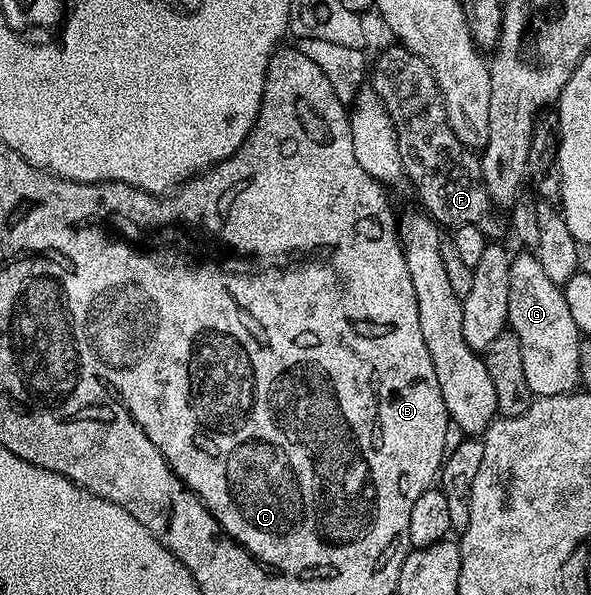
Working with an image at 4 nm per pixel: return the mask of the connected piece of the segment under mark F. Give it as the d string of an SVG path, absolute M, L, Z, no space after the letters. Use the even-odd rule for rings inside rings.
M391 43L370 66L369 85L393 119L406 180L415 184L419 201L424 205L420 206L427 216L443 227L472 225L488 239L502 238L499 236L508 232L509 225L504 218L503 221L499 218L502 216L489 199L481 175L480 154L462 145L457 135L453 135L437 79L433 79L433 71L425 59L413 55L404 45Z

